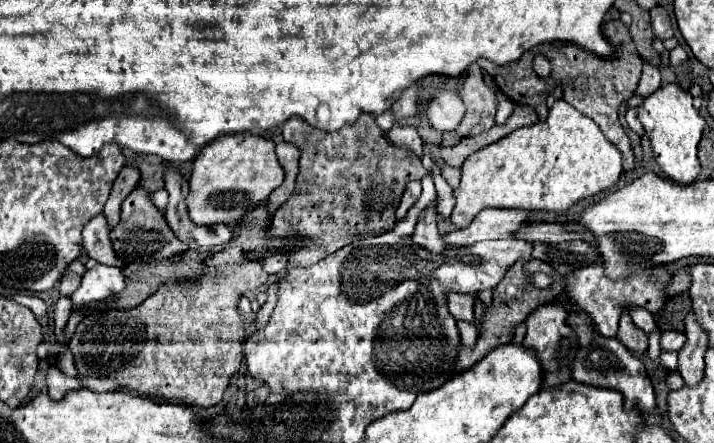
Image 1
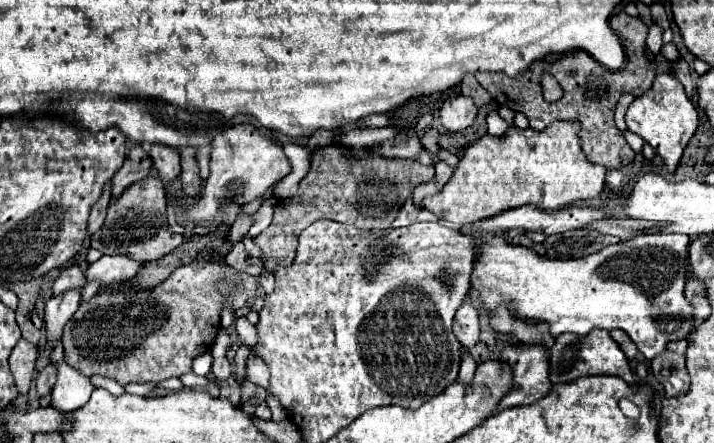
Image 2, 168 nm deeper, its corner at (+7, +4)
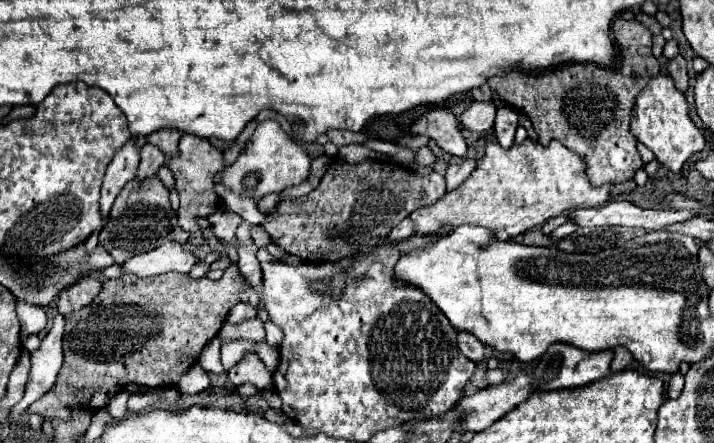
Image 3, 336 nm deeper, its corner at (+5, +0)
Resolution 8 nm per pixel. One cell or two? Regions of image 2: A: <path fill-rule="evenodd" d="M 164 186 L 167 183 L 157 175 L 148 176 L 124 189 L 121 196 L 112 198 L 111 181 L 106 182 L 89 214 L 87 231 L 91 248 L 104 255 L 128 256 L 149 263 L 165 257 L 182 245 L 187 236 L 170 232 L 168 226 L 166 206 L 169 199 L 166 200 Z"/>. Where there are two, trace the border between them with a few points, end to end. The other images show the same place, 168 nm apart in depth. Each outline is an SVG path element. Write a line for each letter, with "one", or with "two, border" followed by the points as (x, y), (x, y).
A: two, border (112, 198), (108, 203), (106, 215), (101, 225), (94, 233), (89, 235)

